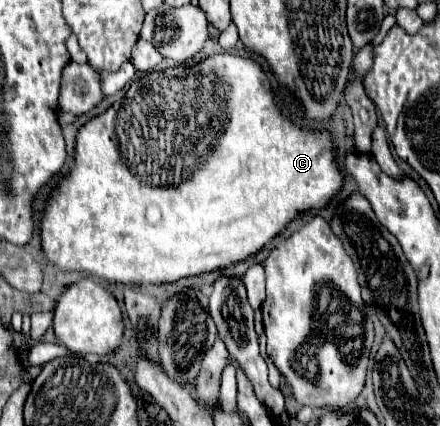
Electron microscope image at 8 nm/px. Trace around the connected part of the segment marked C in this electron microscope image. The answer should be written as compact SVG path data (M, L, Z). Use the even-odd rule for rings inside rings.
M211 55L205 61L191 67L173 67L165 71L149 73L149 83L139 83L137 97L115 101L105 113L89 119L77 133L75 165L67 177L59 181L59 187L49 195L45 211L41 215L41 251L45 259L61 271L89 271L101 279L123 285L149 285L149 283L173 283L183 277L201 275L213 269L225 269L231 263L243 261L249 255L265 247L297 213L311 207L323 209L327 201L341 189L343 177L335 163L331 137L327 133L315 133L297 127L281 115L273 101L271 81L263 73L261 65L237 55Z

